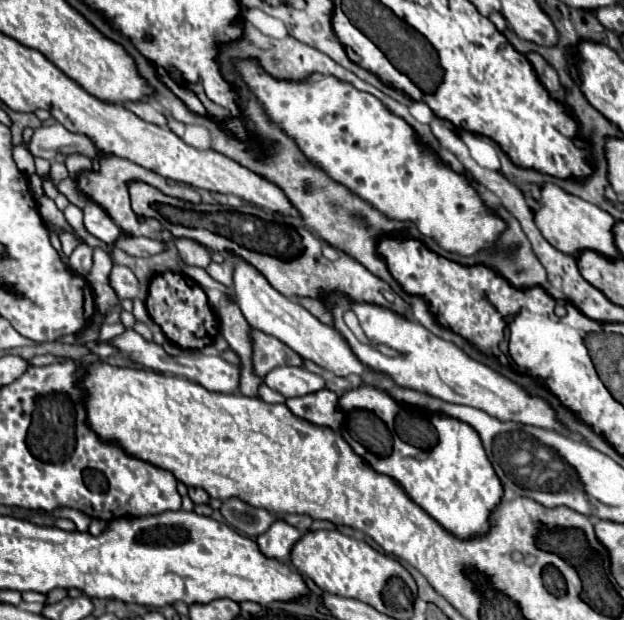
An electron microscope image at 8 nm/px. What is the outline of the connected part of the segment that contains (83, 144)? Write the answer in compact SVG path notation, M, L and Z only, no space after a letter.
M63 124L35 128L31 142L25 144L25 148L33 156L39 156L45 160L53 160L59 152L61 154L85 154L89 158L95 158L97 154L93 142L87 136L73 134Z

